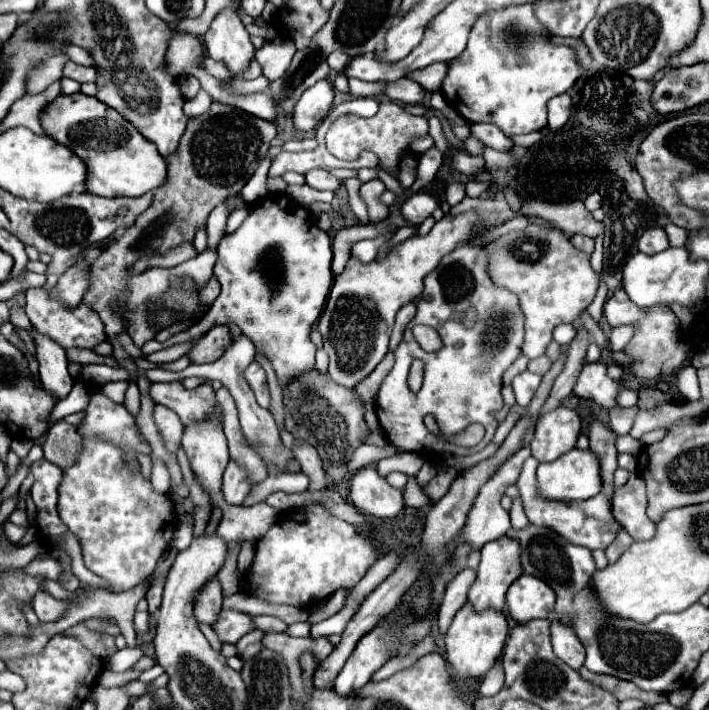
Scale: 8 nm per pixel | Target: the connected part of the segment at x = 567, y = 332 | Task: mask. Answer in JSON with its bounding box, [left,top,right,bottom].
[553,324,576,345]

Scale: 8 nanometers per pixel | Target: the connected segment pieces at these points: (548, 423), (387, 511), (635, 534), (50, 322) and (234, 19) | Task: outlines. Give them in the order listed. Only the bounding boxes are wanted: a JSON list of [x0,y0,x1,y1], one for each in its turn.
[[532,408,580,462],[350,466,404,518],[614,472,654,540],[26,288,106,348],[204,10,256,76]]

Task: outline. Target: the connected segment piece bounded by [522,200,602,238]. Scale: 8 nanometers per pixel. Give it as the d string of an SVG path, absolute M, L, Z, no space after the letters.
M528 200L528 202L522 202L522 214L540 216L548 220L554 228L562 230L566 236L584 234L584 236L596 238L602 234L602 224L592 218L592 214L586 210L586 206L580 200L568 202L568 204Z

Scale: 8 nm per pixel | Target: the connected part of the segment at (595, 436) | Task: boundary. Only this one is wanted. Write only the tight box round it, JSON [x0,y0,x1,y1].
[588,418,618,498]

